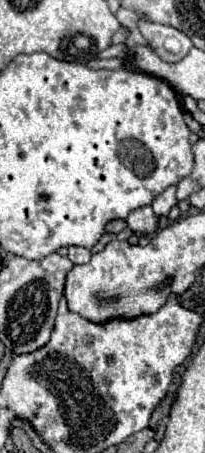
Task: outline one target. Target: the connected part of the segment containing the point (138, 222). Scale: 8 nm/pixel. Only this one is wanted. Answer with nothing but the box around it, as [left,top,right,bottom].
[127,206,159,234]

